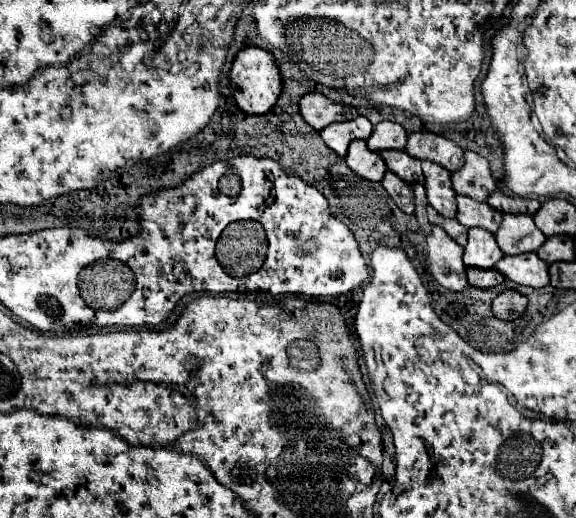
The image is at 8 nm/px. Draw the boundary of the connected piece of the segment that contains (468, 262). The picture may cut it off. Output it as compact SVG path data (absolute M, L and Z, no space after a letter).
M468 229L468 245L464 249L464 265L478 269L492 269L504 253L496 245L496 239L486 229Z

